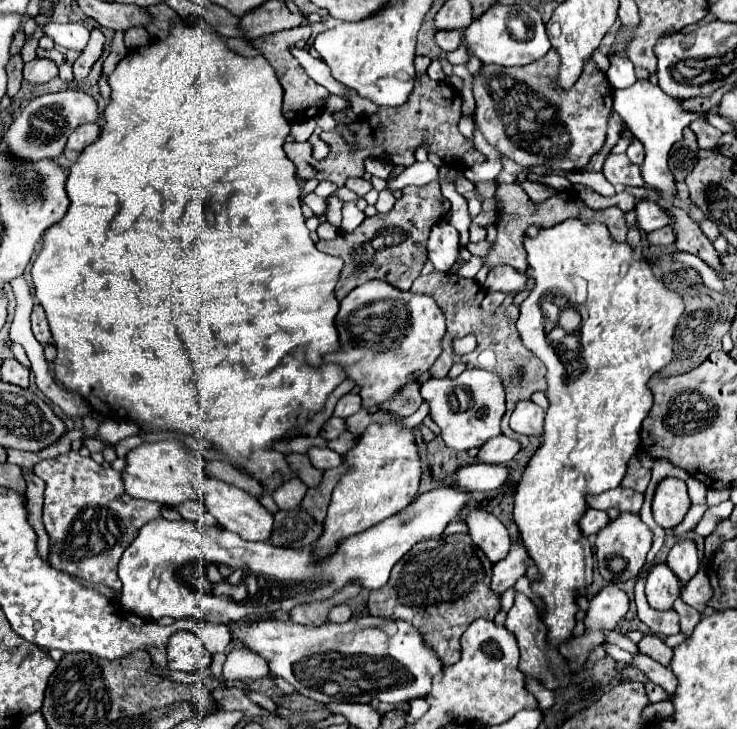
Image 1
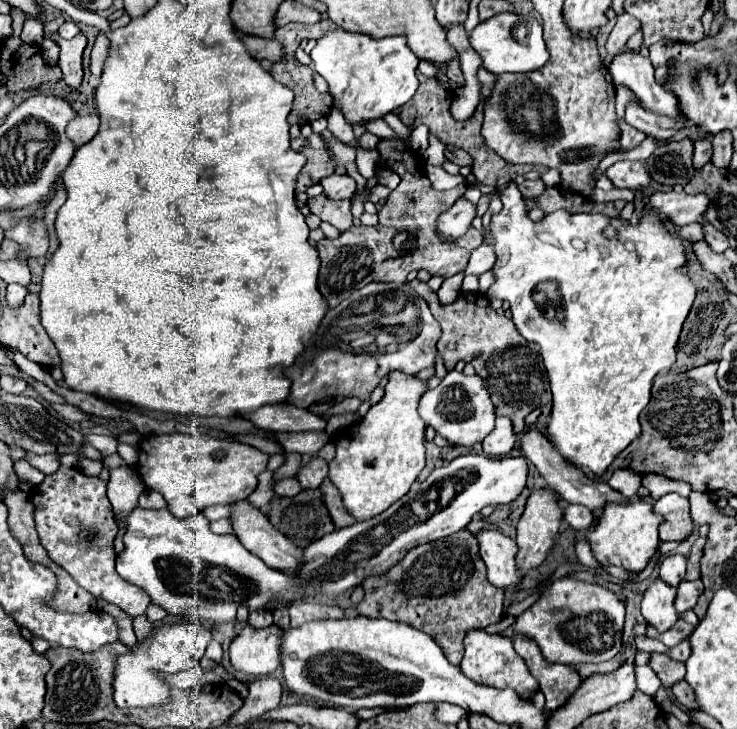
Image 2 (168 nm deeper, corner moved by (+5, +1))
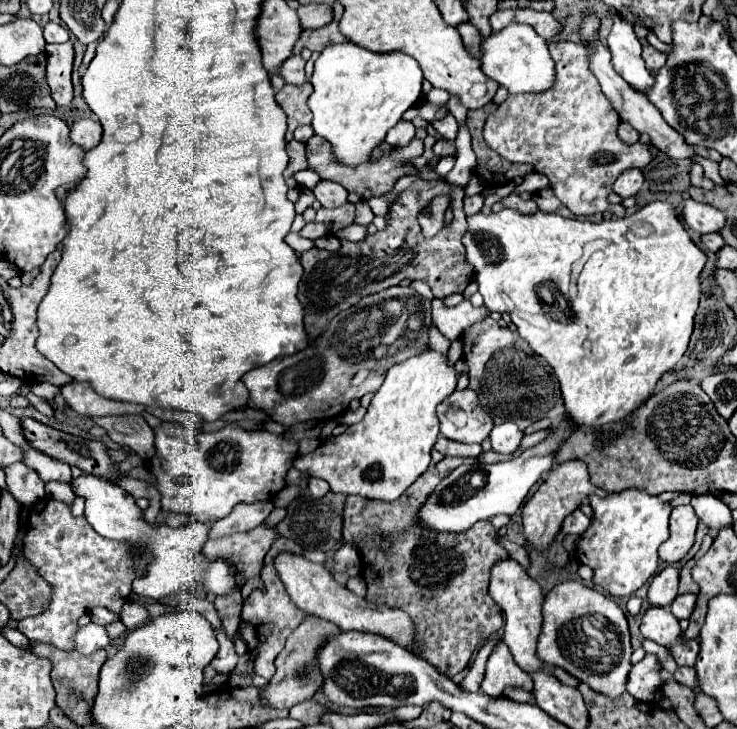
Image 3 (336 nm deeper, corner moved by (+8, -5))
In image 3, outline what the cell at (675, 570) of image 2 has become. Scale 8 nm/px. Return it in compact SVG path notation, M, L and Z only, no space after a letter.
M666 566L660 570L648 588L648 600L652 606L670 606L670 602L678 596L678 568Z

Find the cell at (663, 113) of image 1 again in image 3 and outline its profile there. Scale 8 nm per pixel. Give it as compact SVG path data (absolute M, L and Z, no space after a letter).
M614 18L612 32L608 36L608 46L612 52L614 70L638 92L648 94L654 86L654 76L646 70L644 60L640 56L642 46L628 22L622 18Z

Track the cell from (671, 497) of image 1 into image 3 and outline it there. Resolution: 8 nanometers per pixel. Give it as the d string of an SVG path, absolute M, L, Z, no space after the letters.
M674 506L670 516L670 536L660 544L658 556L664 562L682 560L694 544L694 534L698 526L698 516L692 506Z

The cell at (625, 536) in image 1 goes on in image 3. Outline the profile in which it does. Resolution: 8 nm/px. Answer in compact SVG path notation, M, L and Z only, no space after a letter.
M628 488L606 498L590 496L594 518L582 534L576 556L594 570L594 584L612 596L630 596L642 588L658 568L658 546L668 538L670 504L646 492Z

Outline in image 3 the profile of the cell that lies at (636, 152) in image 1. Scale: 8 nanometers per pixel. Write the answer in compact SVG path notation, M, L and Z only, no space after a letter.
M626 122L620 124L620 128L618 128L618 136L620 136L620 140L626 142L626 144L634 144L634 142L640 140L640 134L638 134L630 124L626 124Z

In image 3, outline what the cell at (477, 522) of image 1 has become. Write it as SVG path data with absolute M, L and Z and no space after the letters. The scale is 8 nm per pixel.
M506 558L506 560L500 560L492 566L488 592L490 592L490 598L504 612L504 618L506 618L504 620L504 644L510 648L516 664L524 672L544 668L544 664L540 664L540 660L536 658L536 638L540 634L540 624L542 624L540 602L544 600L538 582L532 580L516 560Z

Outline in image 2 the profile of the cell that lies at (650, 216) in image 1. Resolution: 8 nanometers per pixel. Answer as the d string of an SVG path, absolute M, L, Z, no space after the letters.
M655 192L651 196L651 208L667 216L673 224L685 226L691 222L699 222L705 212L707 204L711 204L711 198L707 194L685 194L685 192Z

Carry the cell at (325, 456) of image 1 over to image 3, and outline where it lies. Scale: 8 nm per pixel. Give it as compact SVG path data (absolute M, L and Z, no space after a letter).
M310 478L308 480L308 492L310 492L312 498L322 498L328 490L330 490L328 488L328 482L324 482L322 478L320 480L318 478Z

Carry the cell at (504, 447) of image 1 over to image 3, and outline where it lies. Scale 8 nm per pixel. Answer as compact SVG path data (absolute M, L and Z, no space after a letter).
M510 420L494 426L490 434L492 450L498 454L512 454L520 446L520 440L522 440L522 430L518 430L518 426L512 424Z

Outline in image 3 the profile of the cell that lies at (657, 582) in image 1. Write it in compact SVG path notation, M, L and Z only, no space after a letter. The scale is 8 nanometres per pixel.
M650 606L642 614L640 632L644 638L654 640L662 646L674 644L678 640L678 636L682 634L676 616L670 612L670 608L664 608L664 606Z

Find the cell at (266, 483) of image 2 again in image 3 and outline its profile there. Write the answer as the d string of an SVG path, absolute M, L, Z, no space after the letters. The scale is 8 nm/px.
M270 500L254 502L254 504L236 504L234 510L226 518L216 520L212 524L210 538L220 538L220 536L234 534L234 532L252 530L258 524L262 524L272 510L274 510L274 504Z

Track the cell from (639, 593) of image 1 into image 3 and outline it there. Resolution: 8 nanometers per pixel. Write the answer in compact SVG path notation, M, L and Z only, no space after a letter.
M682 638L670 646L670 654L674 656L678 666L694 666L696 654L698 654L698 640L684 642Z

